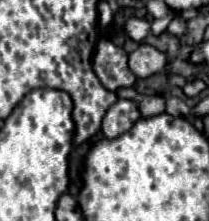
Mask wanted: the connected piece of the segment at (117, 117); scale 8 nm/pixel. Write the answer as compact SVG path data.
M116 100L112 108L104 114L102 132L106 138L116 138L132 128L132 124L140 118L138 104L134 100Z

